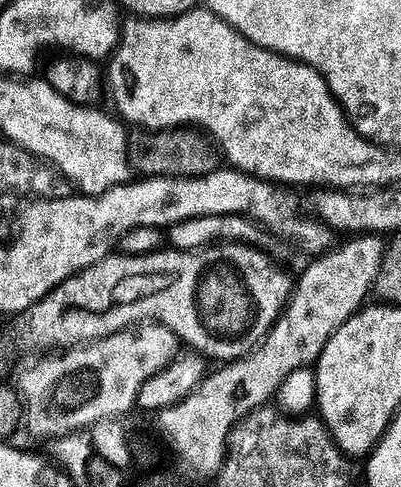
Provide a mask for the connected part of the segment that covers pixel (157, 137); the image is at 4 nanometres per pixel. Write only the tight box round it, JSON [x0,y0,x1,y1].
[126,128,222,178]

